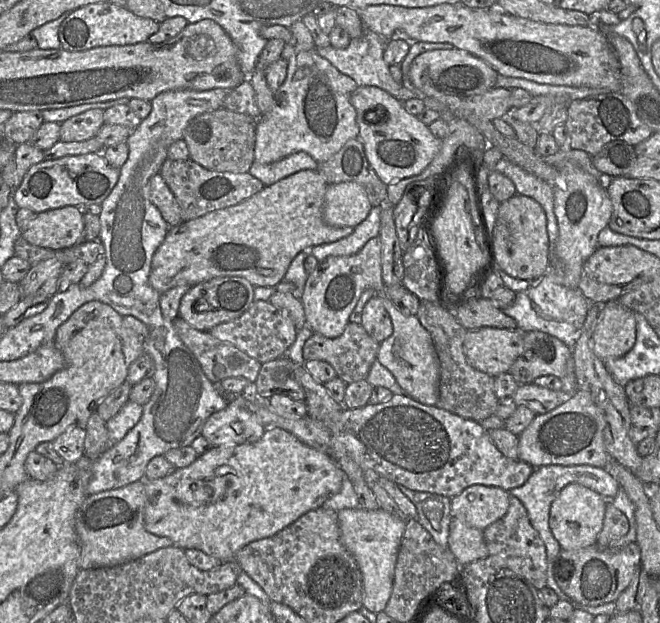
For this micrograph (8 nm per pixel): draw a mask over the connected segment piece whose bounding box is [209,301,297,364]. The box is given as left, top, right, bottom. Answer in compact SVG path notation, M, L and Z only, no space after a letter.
M254 301L241 316L213 327L209 333L263 364L284 356L294 343L297 330L287 310L275 307L269 301Z

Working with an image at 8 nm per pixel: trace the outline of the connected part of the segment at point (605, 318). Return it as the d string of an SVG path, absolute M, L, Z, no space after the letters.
M618 300L602 305L591 336L591 347L597 358L616 359L633 348L636 341L634 313Z

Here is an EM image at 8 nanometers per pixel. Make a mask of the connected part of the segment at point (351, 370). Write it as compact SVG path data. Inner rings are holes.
M349 322L337 338L326 338L313 333L303 345L303 358L306 361L320 360L329 363L337 377L346 384L366 380L372 364L377 360L380 343L375 341L361 324Z

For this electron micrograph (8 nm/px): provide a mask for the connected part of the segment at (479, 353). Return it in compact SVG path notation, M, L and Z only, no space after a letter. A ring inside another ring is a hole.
M483 327L467 331L463 342L467 362L492 377L508 373L523 350L523 333Z

